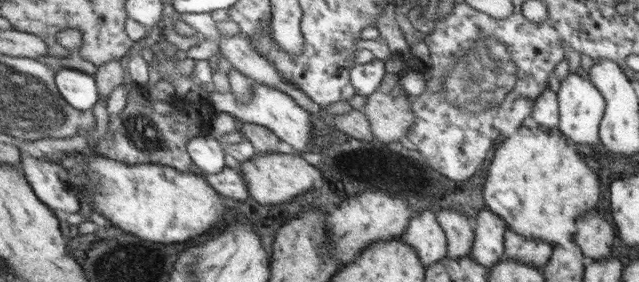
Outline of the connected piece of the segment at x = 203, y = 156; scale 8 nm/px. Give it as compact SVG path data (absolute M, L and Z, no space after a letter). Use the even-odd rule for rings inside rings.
M214 135L197 136L188 143L188 150L195 163L205 174L221 173L227 167L226 149Z

